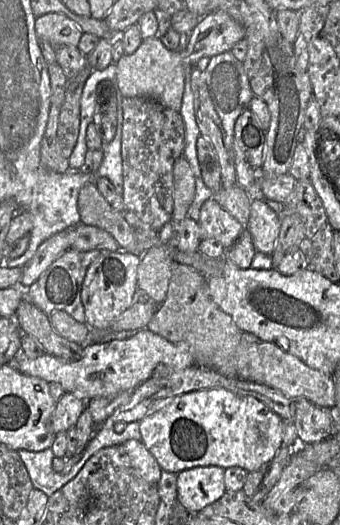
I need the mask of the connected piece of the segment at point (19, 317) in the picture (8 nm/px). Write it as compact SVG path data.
M26 298L17 309L16 322L22 333L32 336L47 354L66 362L75 362L81 358L84 344L72 342L60 336L51 325L49 315Z

